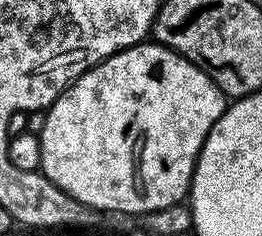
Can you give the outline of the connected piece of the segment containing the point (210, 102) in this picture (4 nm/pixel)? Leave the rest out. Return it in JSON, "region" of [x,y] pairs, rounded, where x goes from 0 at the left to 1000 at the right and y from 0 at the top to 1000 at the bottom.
{"region":[[[500,195],[450,216],[405,258],[347,280],[324,314],[275,343],[275,360],[256,364],[179,462],[176,542],[160,542],[153,564],[153,623],[160,627],[153,720],[225,805],[252,809],[313,864],[351,873],[366,890],[443,907],[542,907],[698,860],[721,835],[733,797],[733,733],[748,720],[748,682],[771,610],[802,542],[817,542],[817,525],[855,487],[863,462],[863,403],[824,369],[817,339],[802,339],[802,322],[752,288],[737,263],[637,203],[550,208]]]}

